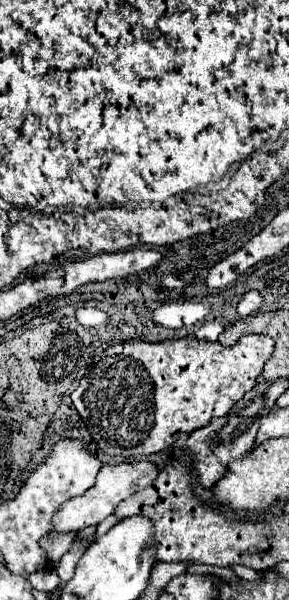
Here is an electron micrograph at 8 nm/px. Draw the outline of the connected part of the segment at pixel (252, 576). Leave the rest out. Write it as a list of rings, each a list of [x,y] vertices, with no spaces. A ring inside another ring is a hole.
[[[233,565],[232,569],[237,574],[237,576],[242,579],[245,579],[249,582],[256,582],[256,583],[260,581],[260,577],[258,573],[251,568],[241,565]]]

